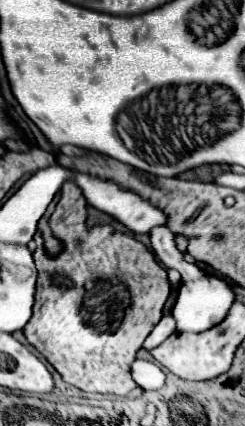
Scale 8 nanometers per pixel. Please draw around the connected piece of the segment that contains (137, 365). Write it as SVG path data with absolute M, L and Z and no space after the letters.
M136 360L132 364L132 378L136 380L136 384L144 390L158 390L164 386L166 374L162 372L160 366L156 366L154 362L148 360Z

